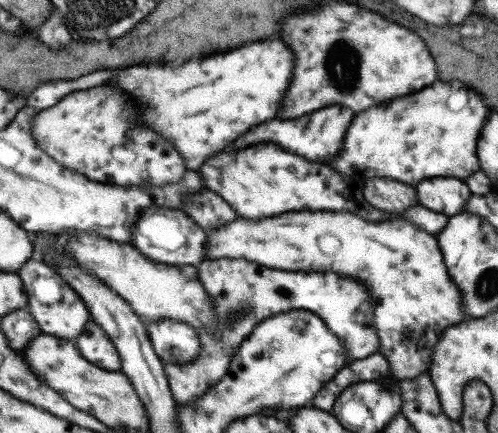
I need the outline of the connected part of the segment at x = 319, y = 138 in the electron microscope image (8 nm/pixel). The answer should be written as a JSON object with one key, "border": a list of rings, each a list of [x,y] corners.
{"border":[[[333,105],[329,109],[309,113],[309,117],[301,117],[295,121],[269,121],[269,123],[261,125],[259,129],[255,129],[253,133],[245,133],[245,137],[239,137],[237,145],[233,145],[233,151],[245,151],[259,143],[275,143],[289,153],[305,157],[307,161],[329,163],[327,157],[335,157],[344,145],[345,129],[347,129],[349,121],[353,121],[351,117],[353,117],[351,109],[341,109],[341,107]]]}

